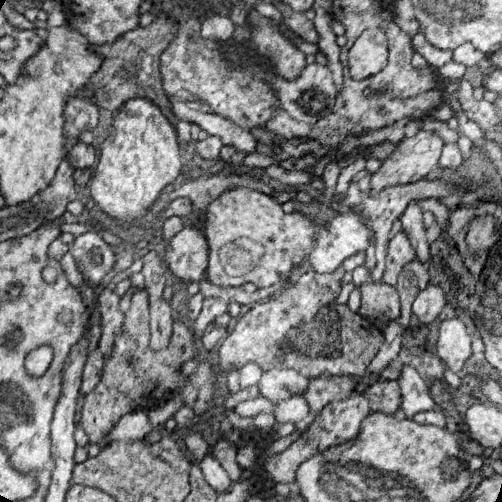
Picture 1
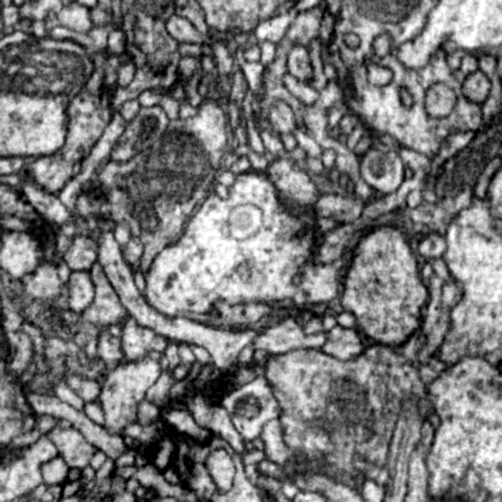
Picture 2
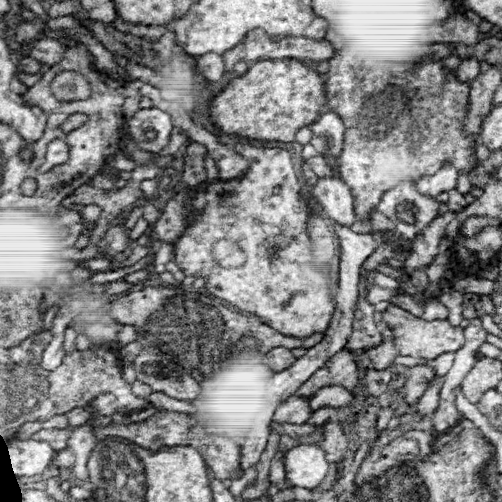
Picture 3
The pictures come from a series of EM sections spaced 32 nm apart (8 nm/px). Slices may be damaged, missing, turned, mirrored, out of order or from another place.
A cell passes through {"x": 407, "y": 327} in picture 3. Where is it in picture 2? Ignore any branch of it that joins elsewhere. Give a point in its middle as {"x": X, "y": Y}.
{"x": 126, "y": 388}

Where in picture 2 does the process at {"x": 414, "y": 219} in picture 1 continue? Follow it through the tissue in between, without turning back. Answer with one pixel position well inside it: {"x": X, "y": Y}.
{"x": 110, "y": 350}

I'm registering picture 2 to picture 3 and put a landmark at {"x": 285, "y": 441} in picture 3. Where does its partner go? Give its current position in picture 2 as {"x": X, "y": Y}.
{"x": 49, "y": 240}

